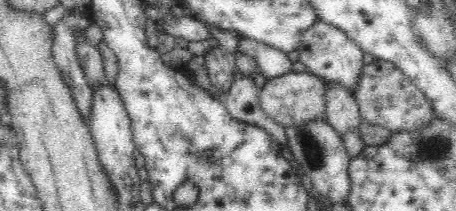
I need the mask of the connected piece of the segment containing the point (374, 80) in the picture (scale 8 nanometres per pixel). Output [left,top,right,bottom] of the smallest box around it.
[351,59,435,131]

